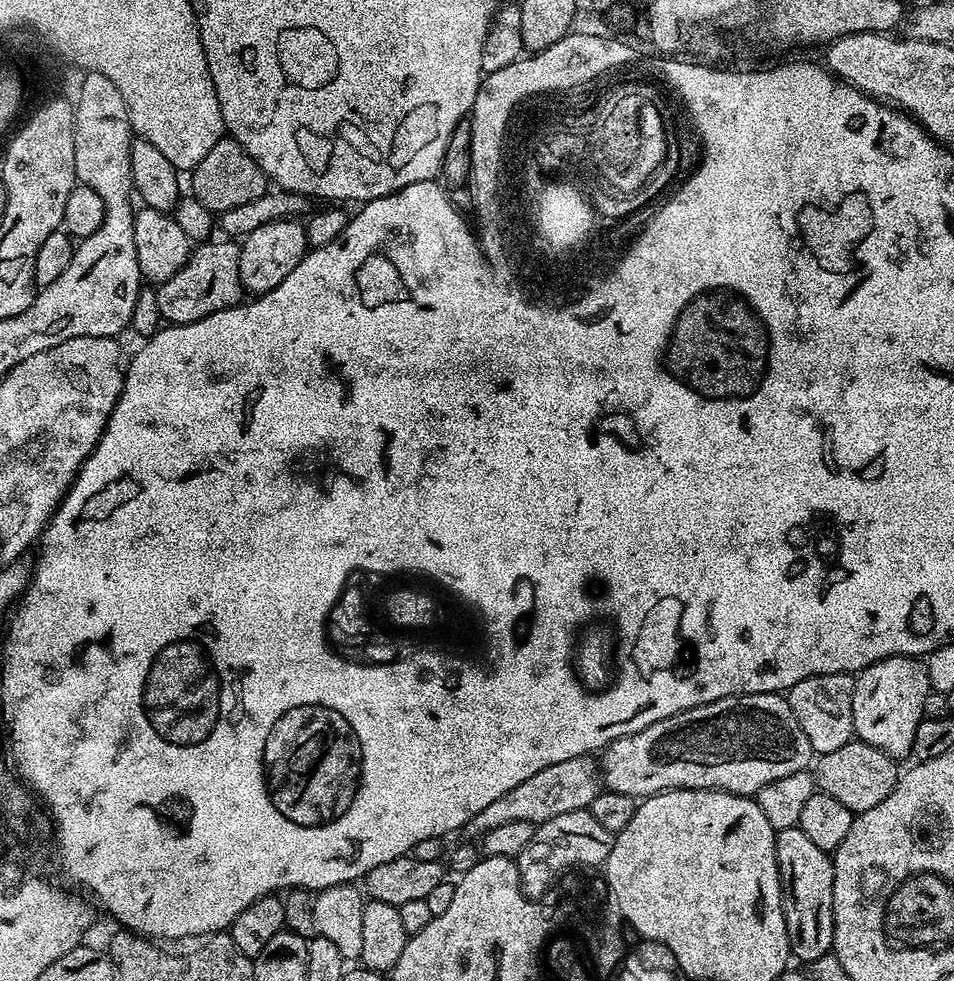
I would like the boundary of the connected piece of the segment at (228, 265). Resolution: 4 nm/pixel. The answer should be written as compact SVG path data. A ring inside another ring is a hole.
M228 238L219 239L201 243L189 256L186 266L178 270L178 274L158 285L156 297L161 321L169 325L198 322L218 310L232 308L245 299L240 277L240 244Z

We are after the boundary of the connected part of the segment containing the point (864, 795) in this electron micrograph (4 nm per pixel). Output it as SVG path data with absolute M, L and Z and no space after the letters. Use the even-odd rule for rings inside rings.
M853 738L846 746L838 746L838 750L830 750L830 754L820 756L815 761L816 787L830 794L830 798L842 802L842 806L846 806L852 813L859 814L878 806L878 802L882 802L882 798L894 790L898 779L896 764L893 757Z

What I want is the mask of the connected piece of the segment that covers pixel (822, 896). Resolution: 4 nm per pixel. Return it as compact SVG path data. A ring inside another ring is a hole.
M799 826L776 834L776 861L780 871L780 897L784 899L784 917L788 951L793 957L813 962L831 953L834 942L834 870L832 856L818 850Z

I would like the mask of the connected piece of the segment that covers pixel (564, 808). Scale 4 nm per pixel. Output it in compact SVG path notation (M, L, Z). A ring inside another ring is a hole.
M591 755L578 758L566 758L566 762L558 762L546 766L546 770L538 770L522 786L514 786L514 790L502 794L502 798L494 798L490 806L474 814L470 822L465 824L462 832L468 838L483 838L490 830L498 826L506 826L506 822L530 822L534 826L546 823L550 818L558 818L558 814L570 814L574 810L587 810L590 802L602 791L602 781L598 764Z

